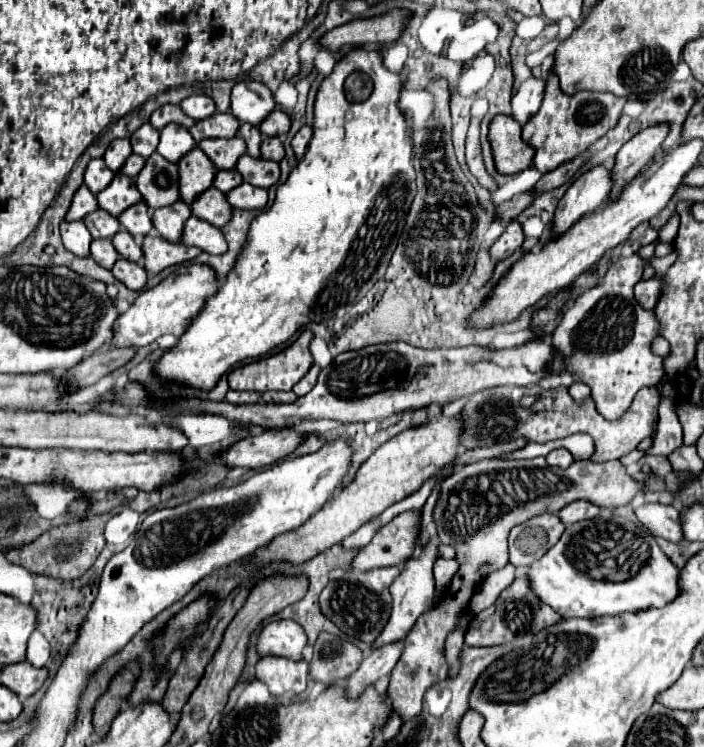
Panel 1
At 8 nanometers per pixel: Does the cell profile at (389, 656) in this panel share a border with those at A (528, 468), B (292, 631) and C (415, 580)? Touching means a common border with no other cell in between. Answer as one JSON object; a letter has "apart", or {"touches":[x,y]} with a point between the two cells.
{"A":{"touches":[399,658]},"B":"apart","C":{"touches":[388,643]}}

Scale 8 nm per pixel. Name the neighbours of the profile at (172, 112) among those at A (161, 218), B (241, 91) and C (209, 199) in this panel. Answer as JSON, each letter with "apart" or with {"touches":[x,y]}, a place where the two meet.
{"A":"apart","B":"apart","C":"apart"}

